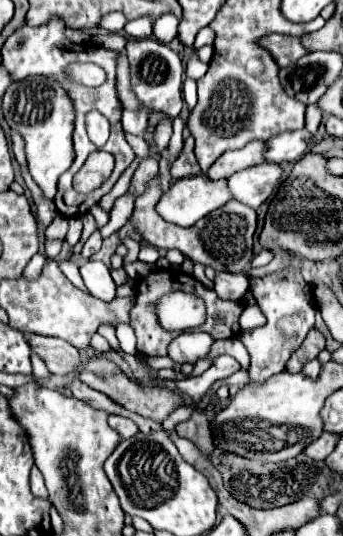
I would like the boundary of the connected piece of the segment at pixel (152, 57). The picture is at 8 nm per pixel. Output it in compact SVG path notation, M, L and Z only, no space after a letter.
M155 39L143 41L129 41L125 45L125 53L129 59L129 73L131 73L131 91L141 103L139 113L147 117L147 111L165 111L171 117L177 117L183 99L181 99L181 85L183 85L183 65L181 57L171 51L167 45L157 43Z

